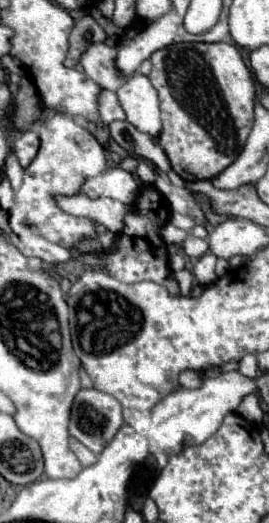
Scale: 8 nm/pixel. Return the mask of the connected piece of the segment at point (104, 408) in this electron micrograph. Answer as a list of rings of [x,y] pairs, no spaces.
[[[81,389],[75,395],[69,433],[89,451],[101,453],[121,425],[121,405],[115,397],[97,389]]]

